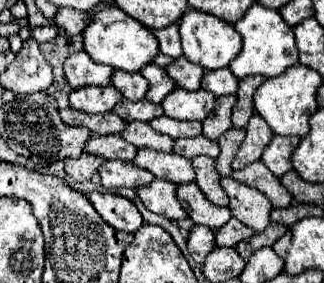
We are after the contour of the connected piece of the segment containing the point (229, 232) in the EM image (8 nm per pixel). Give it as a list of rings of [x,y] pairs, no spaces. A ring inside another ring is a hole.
[[[230,219],[224,227],[220,227],[216,231],[216,245],[218,247],[236,247],[240,241],[250,239],[254,235],[254,229],[246,227],[244,223],[240,223],[238,219]]]

